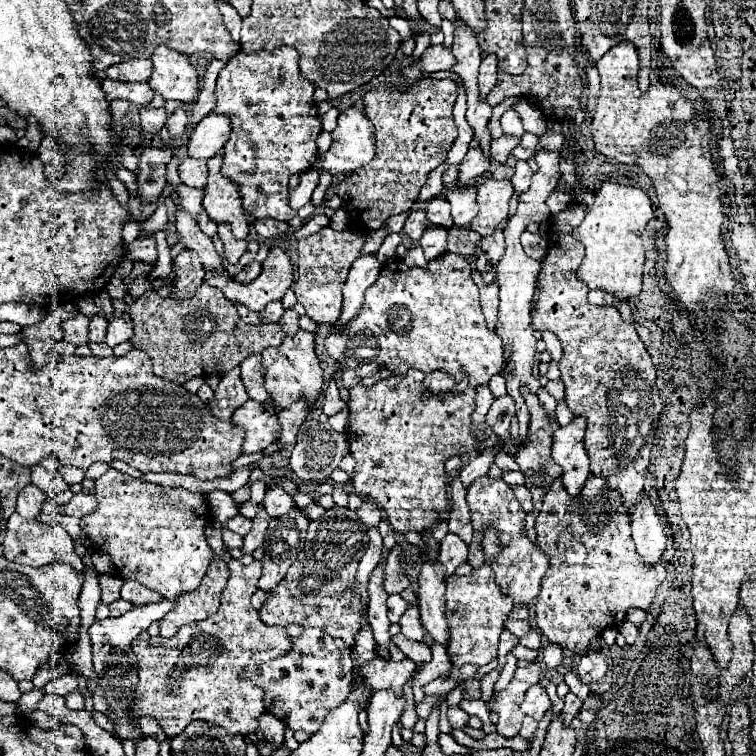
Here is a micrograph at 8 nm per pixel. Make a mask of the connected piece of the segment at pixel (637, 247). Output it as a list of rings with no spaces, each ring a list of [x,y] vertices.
[[[606,180],[600,190],[594,192],[594,204],[588,206],[588,214],[584,216],[582,224],[574,228],[574,238],[584,242],[586,256],[578,270],[580,280],[588,284],[588,288],[600,288],[604,292],[612,292],[616,298],[632,298],[640,294],[642,286],[642,264],[644,264],[644,248],[640,242],[640,234],[644,232],[648,220],[652,218],[652,202],[646,190],[638,186],[622,186],[612,180]]]

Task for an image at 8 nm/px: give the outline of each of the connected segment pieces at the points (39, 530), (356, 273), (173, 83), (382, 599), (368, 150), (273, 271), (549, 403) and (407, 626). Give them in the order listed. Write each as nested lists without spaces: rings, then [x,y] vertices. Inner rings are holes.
[[[14,512],[8,520],[8,532],[6,532],[6,538],[4,538],[4,546],[6,546],[4,556],[8,560],[18,562],[18,564],[46,566],[46,564],[52,564],[54,560],[62,560],[62,562],[70,564],[76,572],[84,570],[80,556],[72,550],[72,538],[58,524],[44,524],[44,522],[38,522],[36,518],[34,520],[22,518],[18,512]],[[40,546],[42,546],[42,550],[40,550]]]
[[[364,254],[354,260],[348,280],[344,284],[344,306],[342,306],[342,314],[336,322],[338,326],[346,324],[350,318],[356,316],[358,308],[364,302],[366,288],[376,282],[380,270],[382,270],[382,264],[378,262],[376,254]]]
[[[160,46],[154,50],[150,60],[154,68],[148,84],[154,92],[164,96],[164,100],[176,100],[186,104],[194,102],[200,92],[198,74],[184,54]]]
[[[376,566],[372,576],[370,576],[370,586],[368,586],[368,596],[370,596],[370,602],[368,602],[368,622],[374,630],[374,638],[376,638],[376,652],[382,660],[390,662],[390,634],[388,634],[388,628],[390,628],[390,620],[386,616],[386,592],[382,588],[382,568]]]
[[[350,108],[338,116],[338,126],[332,132],[332,146],[322,154],[320,162],[332,176],[348,176],[354,168],[370,164],[374,152],[376,140],[370,120],[356,108]]]
[[[272,248],[262,262],[262,272],[248,284],[224,282],[224,276],[206,272],[206,282],[220,288],[234,304],[244,304],[254,312],[262,312],[268,302],[280,300],[293,284],[293,266],[282,248]]]
[[[540,388],[536,396],[540,398],[540,404],[542,404],[542,408],[548,412],[550,420],[556,424],[556,414],[554,414],[554,410],[556,410],[556,404],[558,404],[558,402],[556,402],[556,400],[554,400],[550,394],[546,394],[546,392],[544,392],[544,388]]]
[[[410,604],[410,608],[402,614],[400,626],[402,626],[402,634],[406,638],[416,640],[416,642],[422,642],[424,640],[424,628],[420,624],[420,610],[416,606]]]

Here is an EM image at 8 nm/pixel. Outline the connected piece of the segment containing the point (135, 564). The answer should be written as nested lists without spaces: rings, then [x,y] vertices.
[[[110,468],[102,478],[96,480],[94,496],[98,500],[98,506],[92,514],[80,518],[80,528],[82,534],[94,542],[96,550],[110,554],[118,576],[122,576],[124,580],[136,580],[142,586],[160,592],[164,598],[176,598],[198,588],[200,580],[206,574],[206,568],[214,560],[214,552],[204,538],[208,524],[206,494],[188,492],[184,488],[164,488],[160,484],[142,482],[116,468]]]

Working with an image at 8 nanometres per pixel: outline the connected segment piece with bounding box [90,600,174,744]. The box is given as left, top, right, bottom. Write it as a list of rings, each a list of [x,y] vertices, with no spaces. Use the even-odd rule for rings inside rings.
[[[162,600],[158,604],[146,604],[146,606],[134,606],[130,612],[118,616],[118,618],[104,618],[96,620],[90,626],[90,640],[92,640],[92,654],[94,654],[94,672],[98,676],[98,684],[104,688],[106,700],[108,700],[108,710],[106,718],[114,724],[114,734],[124,742],[132,740],[138,744],[144,736],[140,728],[136,726],[136,716],[130,714],[130,704],[134,702],[134,692],[138,686],[138,664],[136,656],[130,648],[130,642],[146,630],[152,622],[162,620],[166,612],[174,608],[174,600]]]

